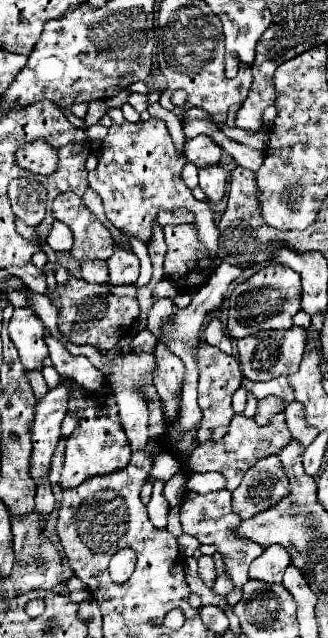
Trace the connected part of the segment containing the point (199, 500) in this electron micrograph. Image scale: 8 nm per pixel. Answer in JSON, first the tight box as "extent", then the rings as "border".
{"extent":[181,489,263,587],"border":[[[221,489],[221,491],[211,491],[205,495],[187,493],[187,501],[181,507],[181,525],[183,525],[183,533],[199,539],[199,543],[205,545],[215,545],[219,549],[219,553],[225,557],[225,565],[227,565],[227,573],[231,575],[231,581],[235,583],[235,587],[243,587],[249,581],[249,565],[257,559],[257,555],[263,553],[261,545],[245,541],[235,537],[233,529],[237,527],[241,519],[231,511],[231,491]]]}

